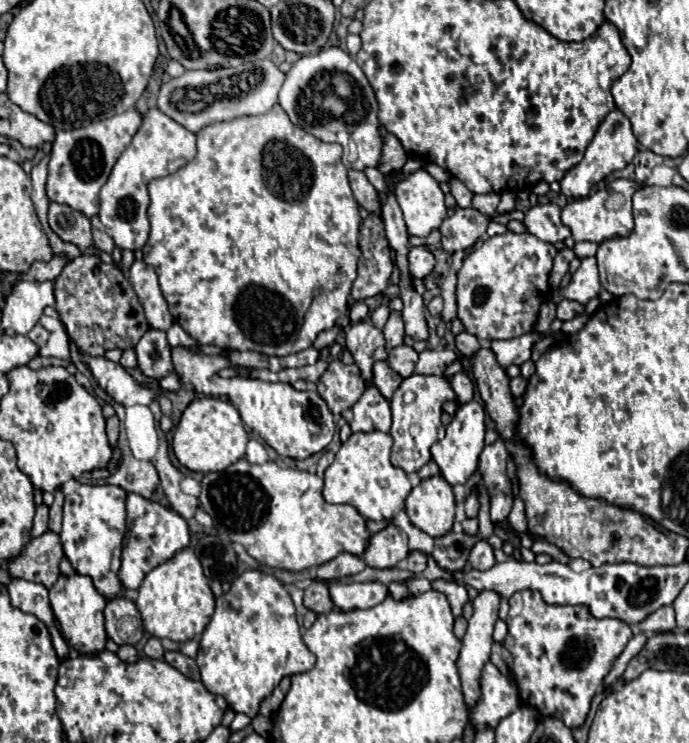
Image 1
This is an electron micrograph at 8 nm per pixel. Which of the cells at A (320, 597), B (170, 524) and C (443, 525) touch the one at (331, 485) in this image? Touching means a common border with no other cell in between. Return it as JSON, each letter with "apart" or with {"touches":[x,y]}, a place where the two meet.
{"A":"apart","B":"apart","C":{"touches":[406,498]}}

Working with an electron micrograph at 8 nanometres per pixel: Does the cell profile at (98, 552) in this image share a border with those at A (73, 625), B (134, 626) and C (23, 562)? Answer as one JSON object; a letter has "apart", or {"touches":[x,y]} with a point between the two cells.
{"A":{"touches":[93,584]},"B":{"touches":[116,598]},"C":{"touches":[61,545]}}

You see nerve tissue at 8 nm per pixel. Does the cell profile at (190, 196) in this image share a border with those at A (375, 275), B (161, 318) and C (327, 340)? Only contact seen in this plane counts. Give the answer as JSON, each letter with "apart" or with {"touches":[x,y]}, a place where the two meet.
{"A":{"touches":[357,261]},"B":{"touches":[160,289]},"C":{"touches":[322,331]}}

